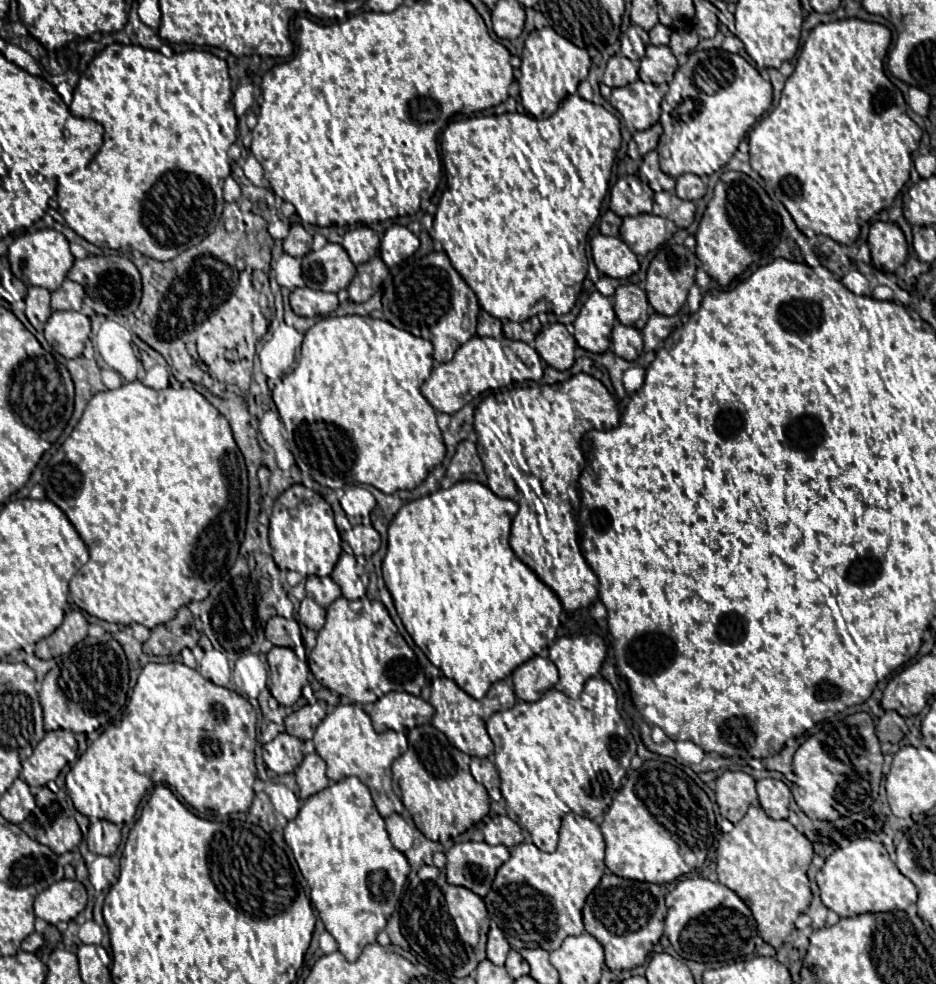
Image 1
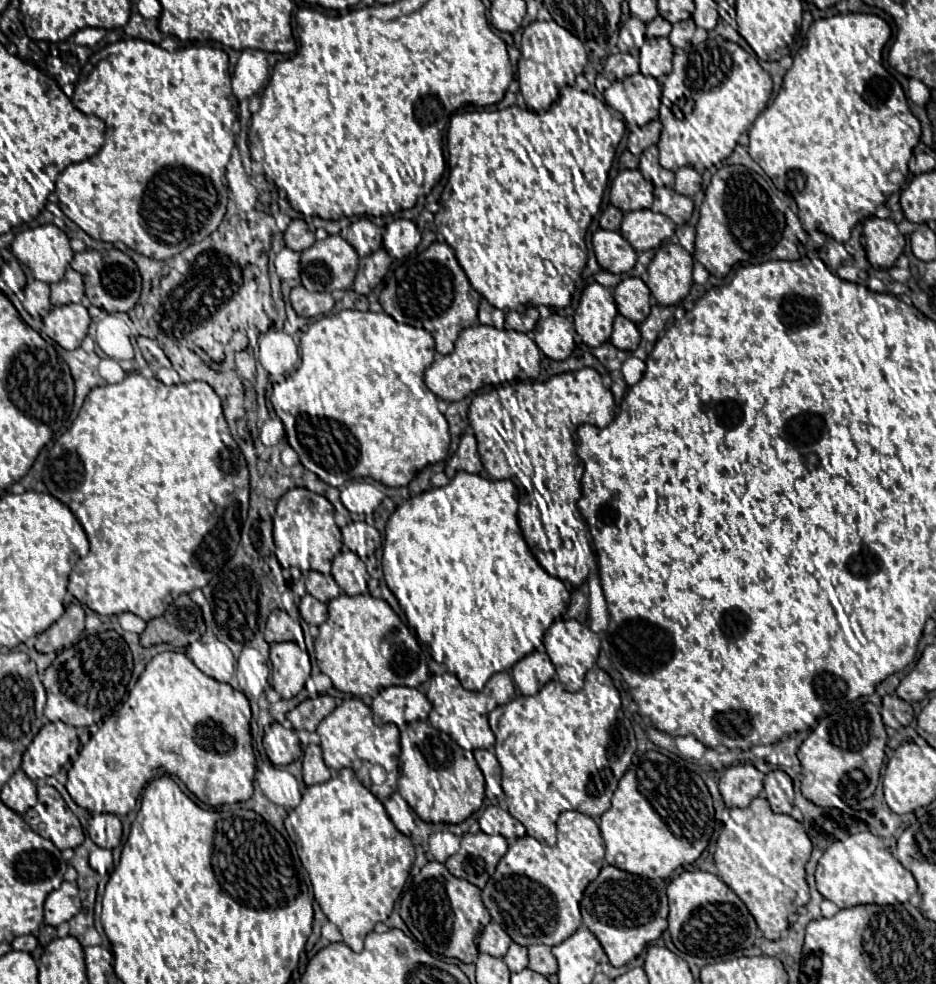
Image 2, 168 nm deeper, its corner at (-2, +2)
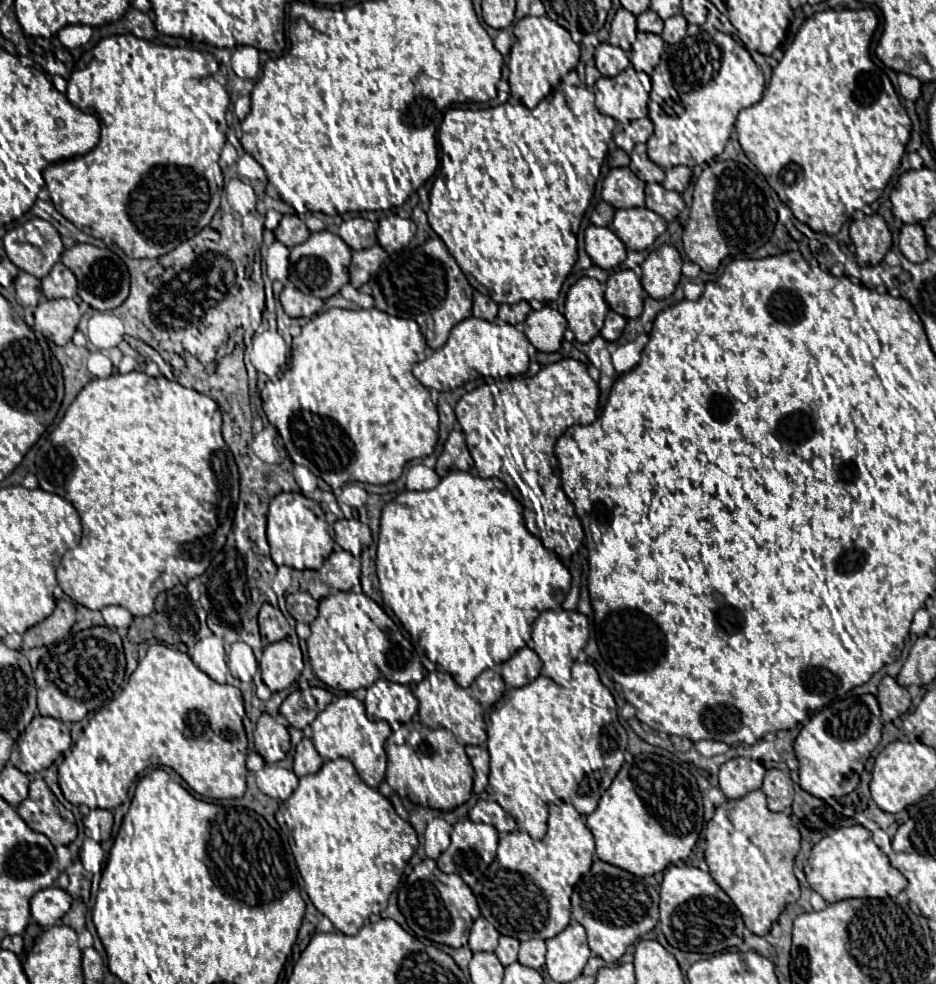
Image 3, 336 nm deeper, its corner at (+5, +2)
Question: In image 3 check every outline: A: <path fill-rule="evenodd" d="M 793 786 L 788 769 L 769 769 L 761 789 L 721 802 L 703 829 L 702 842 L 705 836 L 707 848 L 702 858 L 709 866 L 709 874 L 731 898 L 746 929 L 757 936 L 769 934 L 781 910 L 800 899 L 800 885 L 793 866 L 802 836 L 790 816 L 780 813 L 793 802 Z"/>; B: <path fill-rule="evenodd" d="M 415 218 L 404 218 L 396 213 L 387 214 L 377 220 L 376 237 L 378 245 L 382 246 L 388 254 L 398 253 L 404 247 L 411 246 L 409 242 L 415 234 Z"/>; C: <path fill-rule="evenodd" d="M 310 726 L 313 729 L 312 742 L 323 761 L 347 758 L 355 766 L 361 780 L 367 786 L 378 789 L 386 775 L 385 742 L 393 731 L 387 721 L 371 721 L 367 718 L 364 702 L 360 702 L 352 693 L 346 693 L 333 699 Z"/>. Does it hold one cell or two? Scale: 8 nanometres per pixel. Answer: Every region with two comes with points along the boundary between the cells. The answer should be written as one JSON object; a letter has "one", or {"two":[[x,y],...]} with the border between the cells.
{"A":{"two":[[759,789],[765,796],[766,805],[772,811],[779,813]]},"B":"one","C":"one"}

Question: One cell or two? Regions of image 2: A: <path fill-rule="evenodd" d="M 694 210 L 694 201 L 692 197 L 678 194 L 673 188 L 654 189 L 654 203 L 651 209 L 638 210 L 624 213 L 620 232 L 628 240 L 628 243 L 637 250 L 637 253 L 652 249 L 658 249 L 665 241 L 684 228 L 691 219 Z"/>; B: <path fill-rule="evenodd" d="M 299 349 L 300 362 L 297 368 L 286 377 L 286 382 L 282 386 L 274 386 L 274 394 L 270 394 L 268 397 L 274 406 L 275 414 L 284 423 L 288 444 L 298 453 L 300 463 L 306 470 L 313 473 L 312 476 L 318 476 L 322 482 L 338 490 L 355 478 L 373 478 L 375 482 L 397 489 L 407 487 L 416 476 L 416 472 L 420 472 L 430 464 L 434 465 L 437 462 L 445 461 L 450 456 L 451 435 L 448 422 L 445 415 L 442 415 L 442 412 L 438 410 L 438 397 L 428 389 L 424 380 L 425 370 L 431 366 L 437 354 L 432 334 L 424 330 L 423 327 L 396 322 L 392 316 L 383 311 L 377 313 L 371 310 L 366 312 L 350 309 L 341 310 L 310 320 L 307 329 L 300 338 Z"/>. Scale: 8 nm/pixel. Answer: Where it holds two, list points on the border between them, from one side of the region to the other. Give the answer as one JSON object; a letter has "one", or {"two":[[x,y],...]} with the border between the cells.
{"A":{"two":[[651,208],[653,211],[667,215],[676,224],[678,229]]},"B":"one"}

